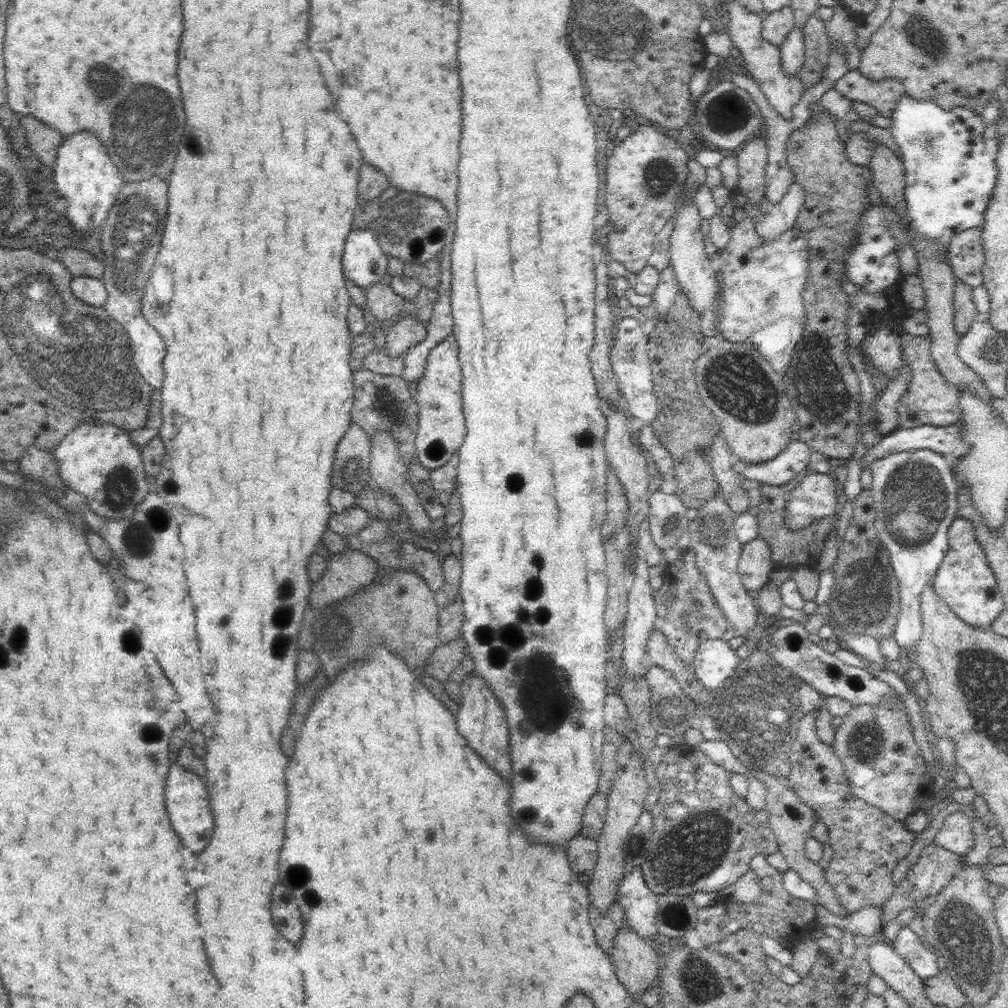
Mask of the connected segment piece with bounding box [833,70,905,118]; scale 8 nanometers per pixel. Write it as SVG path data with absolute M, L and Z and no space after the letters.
M851 70L845 76L841 76L833 90L837 90L843 98L851 102L863 102L873 106L881 116L889 118L897 108L897 102L905 96L905 88L897 78L887 80L869 80L859 70Z

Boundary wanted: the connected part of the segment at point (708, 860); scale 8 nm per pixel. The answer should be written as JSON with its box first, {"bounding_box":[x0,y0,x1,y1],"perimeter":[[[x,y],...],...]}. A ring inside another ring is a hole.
{"bounding_box":[639,744,779,896],"perimeter":[[[683,744],[677,750],[675,748],[667,750],[663,754],[663,760],[655,768],[655,784],[659,786],[659,798],[649,808],[653,816],[653,834],[647,846],[645,862],[639,866],[645,884],[653,894],[693,896],[695,892],[723,892],[749,870],[749,862],[753,856],[757,854],[767,856],[779,850],[777,838],[769,824],[769,812],[765,808],[755,812],[749,804],[745,804],[747,798],[737,798],[729,786],[729,776],[731,776],[729,770],[713,764],[701,750],[689,748],[687,744]],[[733,814],[737,814],[739,826],[743,826],[741,824],[743,814],[749,816],[749,828],[745,828],[745,834],[743,828],[735,830]]]}

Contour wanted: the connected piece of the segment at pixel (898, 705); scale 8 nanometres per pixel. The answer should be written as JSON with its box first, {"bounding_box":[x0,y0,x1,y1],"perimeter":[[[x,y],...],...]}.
{"bounding_box":[763,622,903,710],"perimeter":[[[787,622],[787,624],[779,626],[779,630],[775,630],[771,636],[767,636],[767,640],[763,644],[765,644],[765,650],[769,652],[771,660],[777,666],[781,666],[787,672],[787,676],[811,686],[823,698],[835,696],[835,698],[851,702],[853,706],[869,704],[873,708],[887,708],[887,710],[901,710],[903,708],[903,702],[899,700],[897,690],[893,690],[885,682],[877,680],[871,670],[843,666],[843,662],[837,660],[835,654],[827,654],[819,646],[811,644],[807,636],[809,634],[805,632],[805,624]]]}

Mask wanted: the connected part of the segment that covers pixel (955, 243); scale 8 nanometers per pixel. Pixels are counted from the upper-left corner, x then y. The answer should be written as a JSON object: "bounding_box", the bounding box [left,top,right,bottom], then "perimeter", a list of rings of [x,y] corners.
{"bounding_box":[947,228,983,290],"perimeter":[[[967,228],[965,232],[957,232],[947,242],[949,266],[957,282],[967,284],[971,290],[983,284],[981,268],[983,268],[983,240],[981,228]]]}

